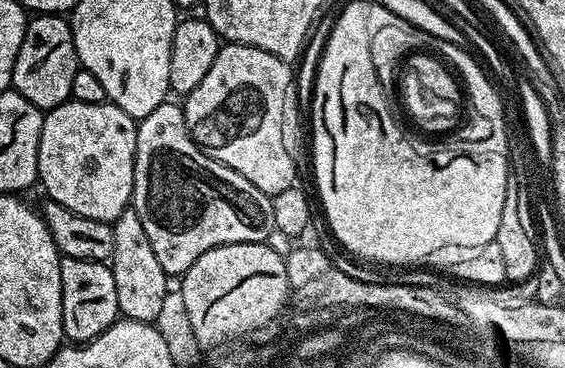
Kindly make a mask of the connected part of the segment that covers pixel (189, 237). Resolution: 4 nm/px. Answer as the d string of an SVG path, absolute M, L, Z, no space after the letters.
M167 102L156 106L156 110L137 121L137 125L132 207L144 226L144 234L148 234L148 242L152 242L156 262L160 262L167 277L181 277L200 254L216 246L261 244L269 241L270 235L275 235L273 199L256 190L244 174L224 166L202 151L202 147L190 137L181 103Z

